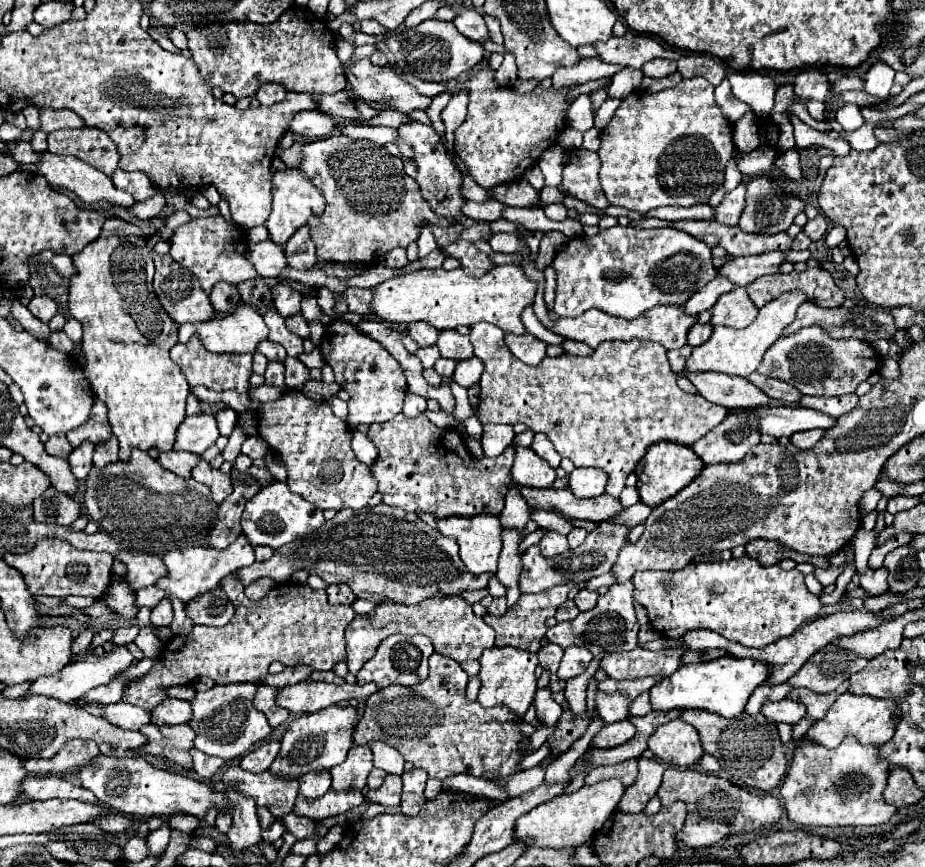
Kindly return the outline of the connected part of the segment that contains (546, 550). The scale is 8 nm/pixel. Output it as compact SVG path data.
M547 531L539 543L541 547L541 553L545 557L553 557L553 555L559 555L559 553L565 553L569 549L569 543L567 543L567 537L557 533L557 531Z

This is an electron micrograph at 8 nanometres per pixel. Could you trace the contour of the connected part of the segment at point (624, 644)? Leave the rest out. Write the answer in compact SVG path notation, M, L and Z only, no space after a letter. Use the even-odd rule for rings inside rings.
M621 583L621 585L611 585L607 595L599 597L597 605L587 611L587 613L579 613L573 621L563 621L557 623L555 627L551 627L545 635L545 639L549 643L559 645L561 649L567 649L571 645L577 647L587 647L593 657L597 655L613 655L613 653L621 653L621 651L631 651L637 647L637 631L639 631L639 623L635 617L635 607L633 607L633 583Z

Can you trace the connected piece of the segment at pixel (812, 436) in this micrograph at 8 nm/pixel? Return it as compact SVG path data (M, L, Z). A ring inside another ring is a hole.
M811 429L811 431L797 431L795 435L789 437L789 441L791 441L791 445L795 445L799 449L811 449L821 437L823 437L823 431Z

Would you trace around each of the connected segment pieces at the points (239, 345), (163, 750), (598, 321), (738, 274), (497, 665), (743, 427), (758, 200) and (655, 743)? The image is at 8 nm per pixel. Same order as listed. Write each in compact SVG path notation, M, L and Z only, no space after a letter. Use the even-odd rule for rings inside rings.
M239 305L231 315L225 317L215 317L211 321L203 321L203 323L187 323L181 325L179 329L179 341L187 343L191 335L199 335L205 349L211 353L255 353L257 351L257 343L265 341L269 335L269 329L263 321L263 317L257 313L257 309L249 307L249 305Z
M149 723L143 725L139 731L147 735L147 743L143 743L139 751L135 751L137 755L159 755L185 771L193 769L191 749L195 747L193 745L195 731L191 731L189 725L155 727L153 723Z
M655 307L651 311L645 311L637 319L619 319L599 309L591 309L591 311L585 311L581 317L565 317L565 319L553 321L551 331L573 341L583 341L593 349L599 347L603 341L633 341L633 339L657 341L665 349L681 349L687 343L687 331L695 323L697 323L697 317L685 315L681 307Z
M771 251L763 255L751 255L751 257L735 257L729 259L723 267L717 269L717 275L729 279L733 285L749 285L761 275L777 273L777 267L783 263L785 253Z
M491 647L483 651L479 657L481 663L481 689L479 689L479 703L481 707L497 707L503 705L511 709L521 719L525 717L529 705L533 703L535 691L537 691L537 679L535 679L535 667L537 667L537 655L519 651L515 647Z
M745 415L725 417L715 429L693 443L693 451L703 459L705 465L711 463L735 463L745 457L745 453L759 443L759 433L751 429Z
M753 177L747 181L747 205L739 219L739 229L763 235L783 233L803 207L803 201L773 185L771 177Z
M681 719L659 725L649 739L649 749L655 759L675 767L691 767L703 757L703 747L695 727Z

